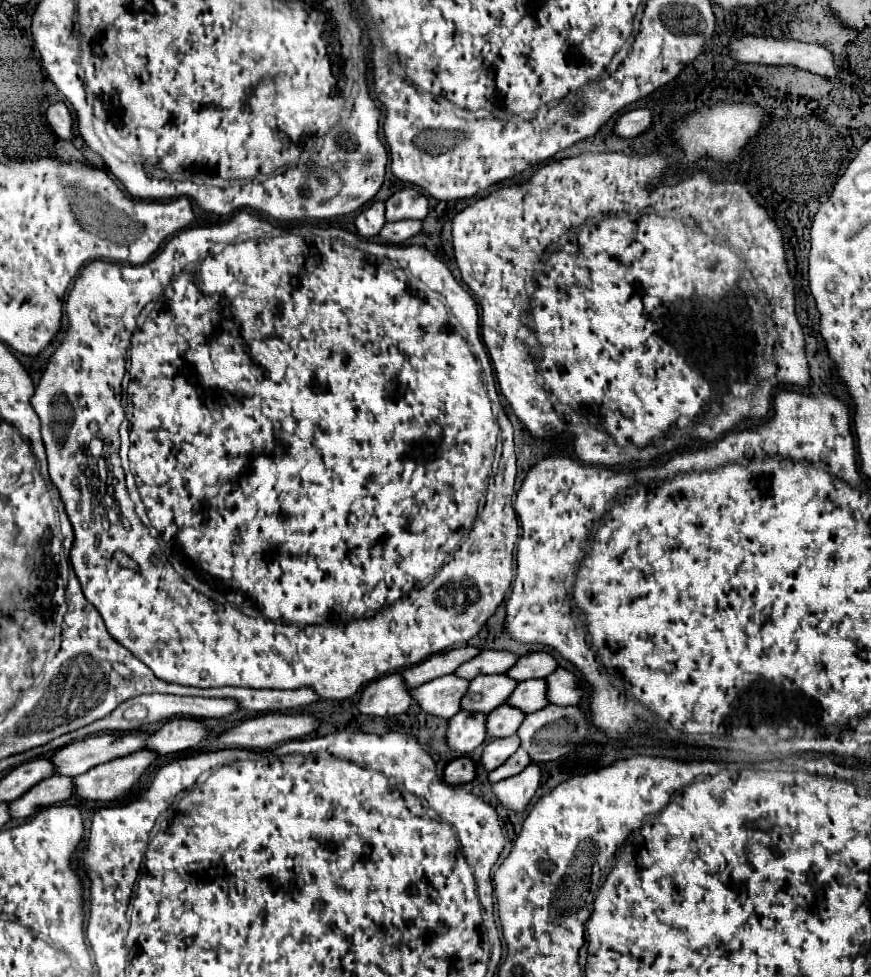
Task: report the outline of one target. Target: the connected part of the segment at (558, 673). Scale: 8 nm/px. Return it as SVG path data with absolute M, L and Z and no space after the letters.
M557 668L553 674L547 676L547 698L551 704L557 706L581 704L585 696L587 692L583 688L583 682L573 672Z

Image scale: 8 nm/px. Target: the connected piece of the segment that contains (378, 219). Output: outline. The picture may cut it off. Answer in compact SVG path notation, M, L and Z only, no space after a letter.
M373 202L355 220L355 226L357 226L357 232L361 238L377 236L381 232L383 224L385 224L385 202Z

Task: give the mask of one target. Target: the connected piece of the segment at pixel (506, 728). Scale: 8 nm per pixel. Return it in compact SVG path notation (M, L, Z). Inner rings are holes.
M501 704L497 706L489 716L487 716L487 736L489 738L501 738L501 736L511 736L517 732L521 722L525 720L525 712L521 708L513 708L511 704Z

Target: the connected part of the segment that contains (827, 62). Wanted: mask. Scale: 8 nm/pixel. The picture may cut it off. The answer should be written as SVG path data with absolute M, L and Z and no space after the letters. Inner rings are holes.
M745 36L739 42L731 44L731 56L735 56L741 62L751 62L751 64L777 64L777 66L795 66L801 70L807 70L811 74L819 74L821 78L827 78L831 82L839 80L839 62L835 60L833 52L821 44L805 44L797 40L773 40L773 38L755 38L755 36Z

